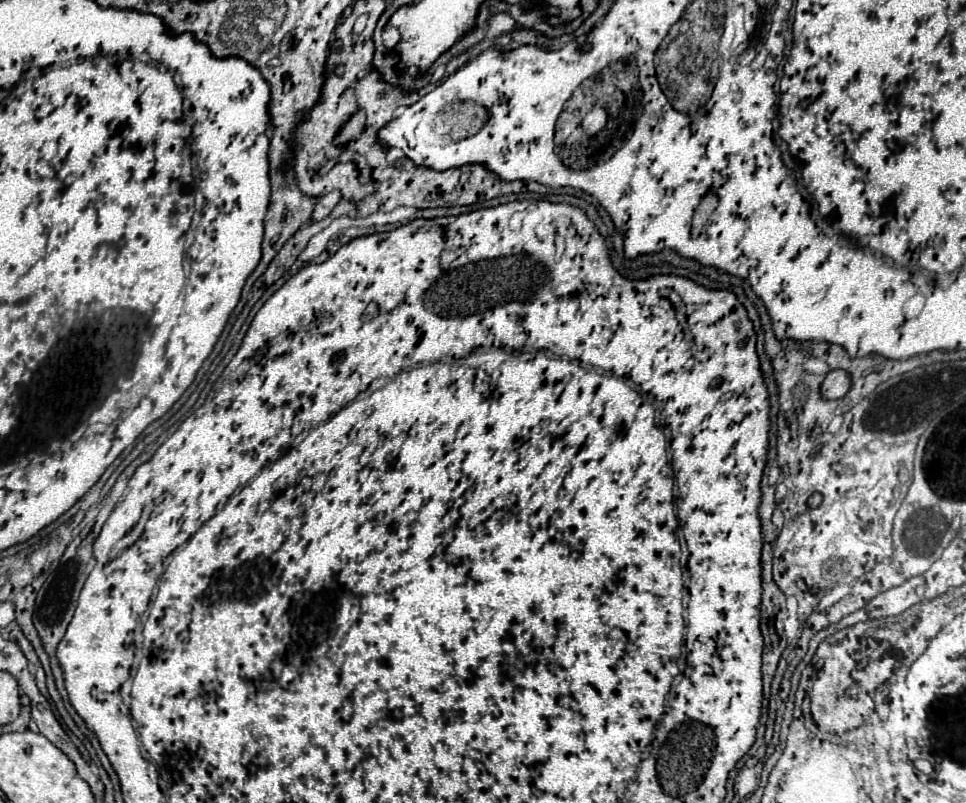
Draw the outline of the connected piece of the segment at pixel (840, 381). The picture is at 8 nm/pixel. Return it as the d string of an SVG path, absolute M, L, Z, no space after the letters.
M836 369L836 371L828 373L820 391L822 391L824 399L840 399L850 391L850 387L852 387L852 381L850 381L848 373L842 369Z

